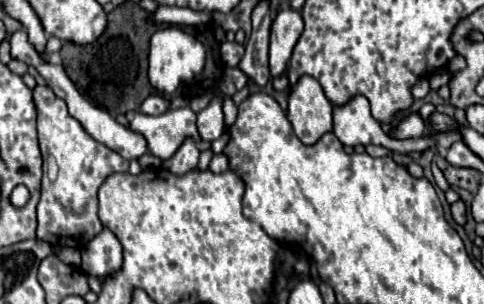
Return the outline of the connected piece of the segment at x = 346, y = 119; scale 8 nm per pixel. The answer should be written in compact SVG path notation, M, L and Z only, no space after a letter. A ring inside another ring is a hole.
M356 95L344 105L336 105L334 113L334 135L344 145L382 145L390 151L398 153L412 153L412 151L426 151L436 147L436 139L432 135L420 139L408 139L404 143L396 139L388 139L388 133L380 127L380 123L370 115L370 103L366 97Z

